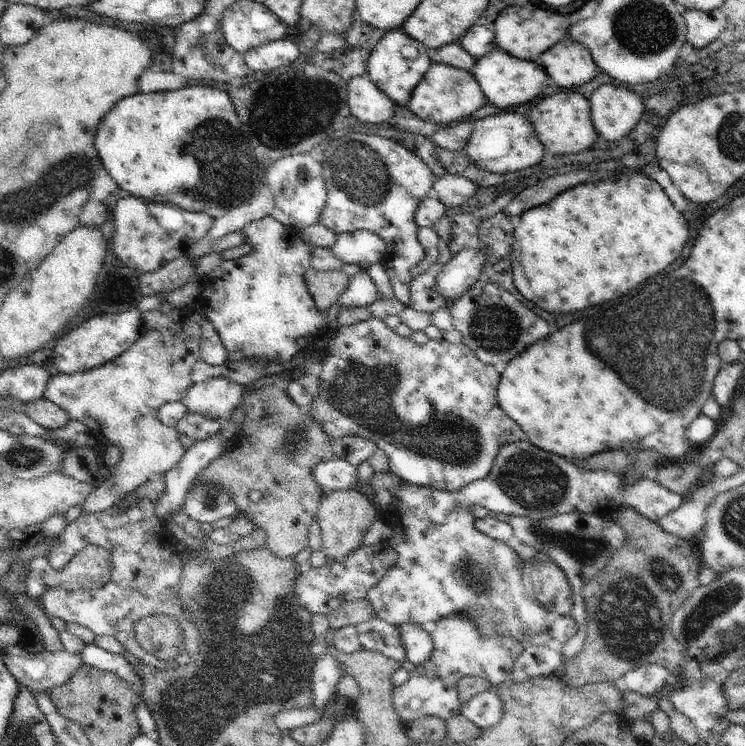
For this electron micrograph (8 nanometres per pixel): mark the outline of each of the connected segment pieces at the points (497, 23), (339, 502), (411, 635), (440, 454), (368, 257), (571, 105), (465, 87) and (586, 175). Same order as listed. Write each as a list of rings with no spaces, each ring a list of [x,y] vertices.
[[[530,2],[506,7],[495,18],[492,26],[498,48],[516,58],[529,61],[537,61],[544,52],[559,43],[566,36],[568,28],[568,18],[564,18],[559,10],[547,11]]]
[[[354,489],[329,491],[321,499],[316,521],[322,528],[322,550],[326,558],[339,561],[361,548],[362,540],[370,526],[380,517],[378,508],[362,493]]]
[[[406,624],[399,628],[402,644],[406,648],[406,659],[414,666],[420,666],[432,656],[433,643],[430,628]]]
[[[372,317],[353,325],[344,325],[335,328],[332,340],[326,350],[326,356],[321,369],[317,372],[320,377],[318,396],[308,406],[312,418],[321,424],[322,430],[334,439],[358,435],[377,444],[377,448],[388,455],[389,470],[402,480],[416,486],[442,489],[445,491],[459,491],[467,484],[488,476],[492,468],[496,453],[501,446],[526,440],[524,431],[514,422],[499,405],[497,388],[501,379],[501,371],[490,363],[482,362],[463,342],[454,344],[447,340],[429,340],[424,345],[418,345],[410,337],[400,337],[384,321]]]
[[[366,230],[338,234],[330,250],[348,264],[356,263],[367,270],[372,265],[381,264],[385,256],[385,242]]]
[[[568,89],[548,95],[539,104],[536,104],[530,110],[529,119],[532,121],[546,152],[566,156],[566,154],[580,154],[594,146],[599,134],[594,128],[591,114],[589,99],[573,89]]]
[[[433,63],[424,78],[414,89],[407,108],[418,118],[432,123],[446,123],[462,121],[473,112],[481,109],[488,102],[478,81],[467,70],[459,69],[447,64]]]
[[[578,170],[568,174],[554,175],[553,177],[532,182],[532,185],[520,191],[507,205],[504,211],[509,217],[523,215],[526,211],[547,204],[564,190],[584,184],[594,174],[590,170]]]

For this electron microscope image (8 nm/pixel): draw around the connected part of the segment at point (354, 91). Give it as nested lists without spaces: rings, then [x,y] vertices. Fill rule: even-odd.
[[[366,74],[350,80],[348,106],[352,116],[370,124],[380,124],[380,122],[391,120],[400,108]]]

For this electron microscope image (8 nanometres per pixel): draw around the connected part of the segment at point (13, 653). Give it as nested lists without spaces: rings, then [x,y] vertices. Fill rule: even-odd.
[[[17,645],[8,646],[4,652],[4,664],[11,676],[36,697],[66,684],[84,662],[80,654],[70,654],[63,649],[46,649],[40,654],[28,654],[27,650]]]

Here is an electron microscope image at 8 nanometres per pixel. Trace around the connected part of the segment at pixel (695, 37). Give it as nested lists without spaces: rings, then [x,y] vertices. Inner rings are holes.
[[[683,8],[681,11],[687,24],[686,40],[698,50],[716,40],[726,28],[726,16],[720,9],[704,12]]]

